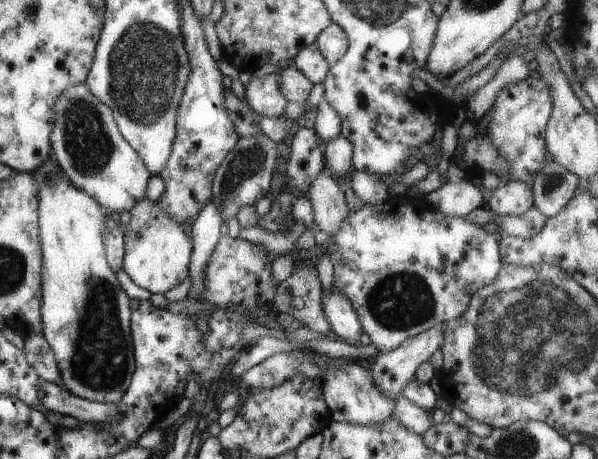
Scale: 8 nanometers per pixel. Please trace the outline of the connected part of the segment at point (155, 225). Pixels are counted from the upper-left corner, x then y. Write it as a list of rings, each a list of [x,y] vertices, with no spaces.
[[[140,198],[129,210],[130,222],[125,226],[122,270],[136,286],[151,293],[162,293],[182,282],[188,274],[192,246],[182,224],[170,218],[156,201]]]

